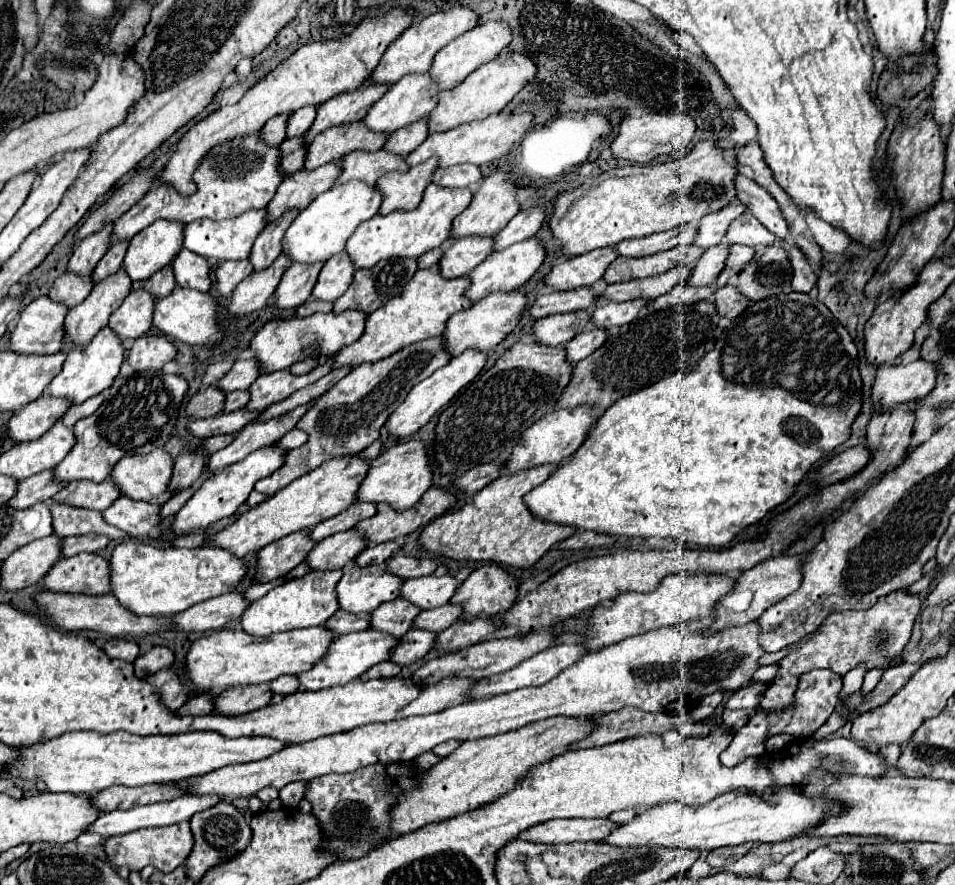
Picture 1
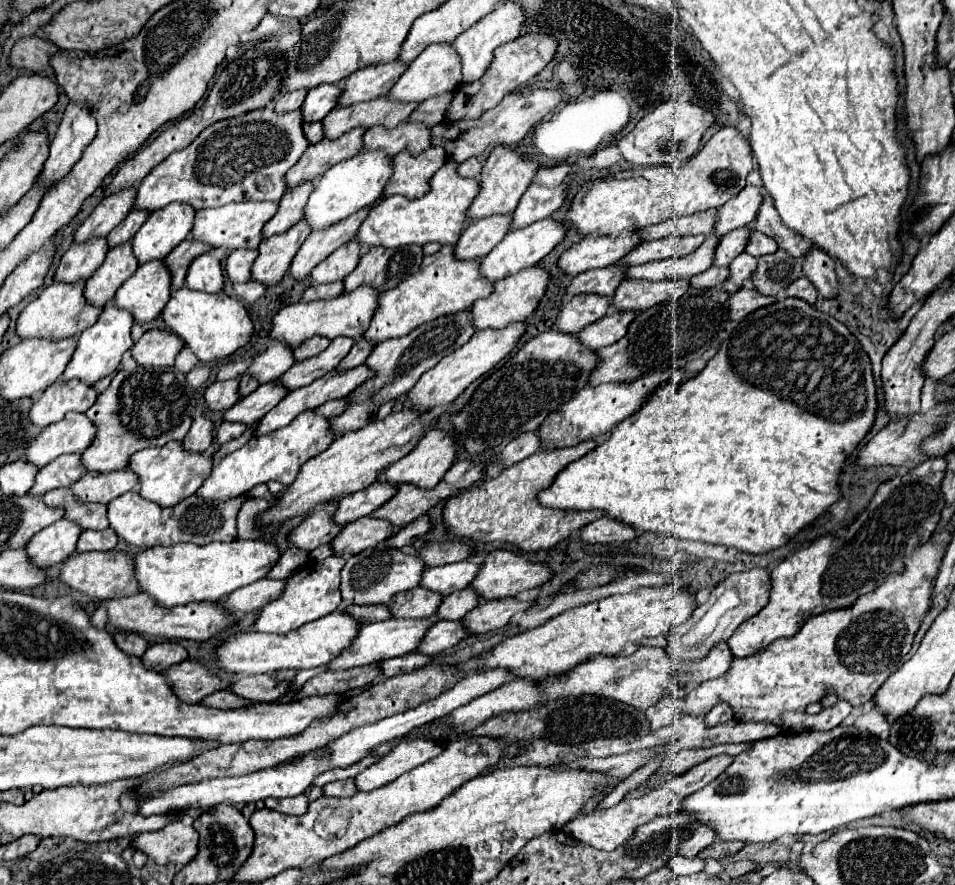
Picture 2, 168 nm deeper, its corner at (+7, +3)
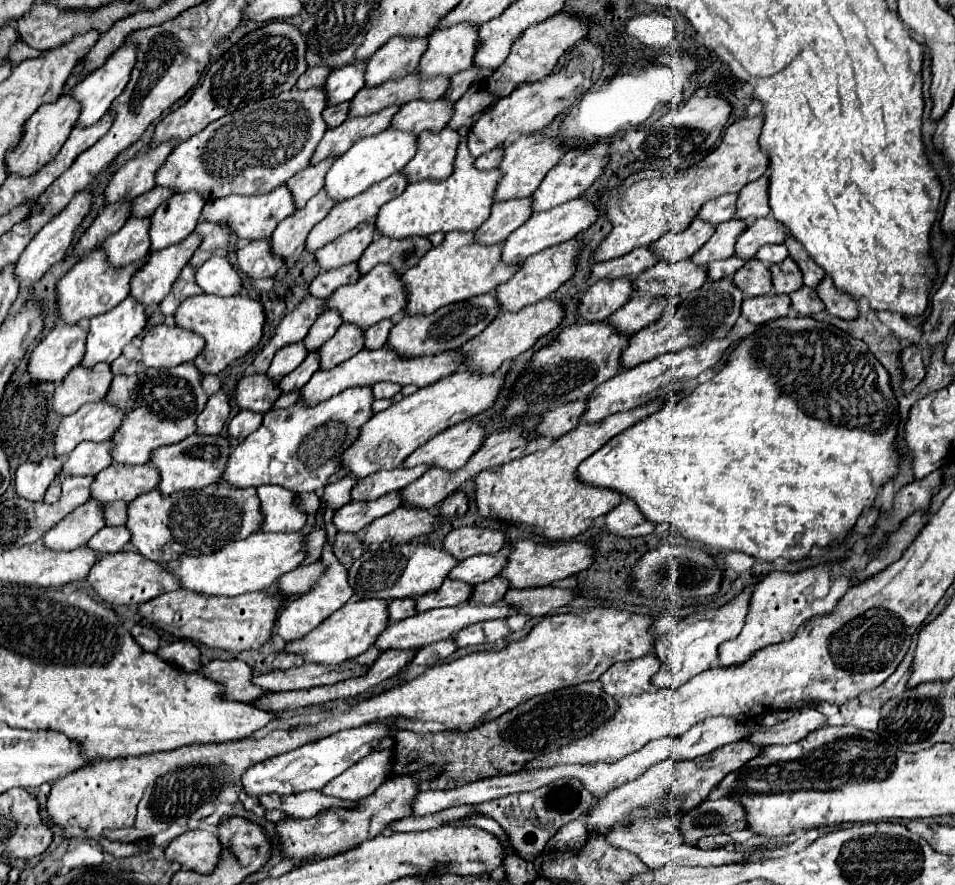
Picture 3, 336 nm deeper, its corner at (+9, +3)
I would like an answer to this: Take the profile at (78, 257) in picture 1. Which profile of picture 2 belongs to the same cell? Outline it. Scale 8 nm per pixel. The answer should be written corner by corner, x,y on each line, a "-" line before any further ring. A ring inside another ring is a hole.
124,188
124,192
106,196
86,218
86,222
76,230
74,242
84,242
90,236
108,236
110,230
118,226
132,210
132,196
136,196
136,188

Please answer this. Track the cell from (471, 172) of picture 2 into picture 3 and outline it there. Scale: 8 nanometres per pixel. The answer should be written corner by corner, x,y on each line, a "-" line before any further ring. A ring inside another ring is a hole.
494,148
492,152
478,156
476,162
474,162
474,166
476,166
478,170
490,170
490,168
496,168
496,166
498,166
498,160
500,160
500,158
502,158
502,148

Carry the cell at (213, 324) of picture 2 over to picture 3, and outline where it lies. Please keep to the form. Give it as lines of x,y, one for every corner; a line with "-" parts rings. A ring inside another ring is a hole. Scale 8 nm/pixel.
198,294
194,298
186,298
178,306
174,320
176,320
176,326
196,332
198,336
206,340
204,350
194,360
196,368
202,374
218,374
232,360
242,358
246,352
250,352
260,342
262,326
264,326
264,308
260,302
252,300
250,296
218,298
212,294

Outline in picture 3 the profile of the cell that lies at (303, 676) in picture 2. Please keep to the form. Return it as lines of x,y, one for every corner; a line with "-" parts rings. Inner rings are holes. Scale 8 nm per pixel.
371,647
363,654
351,659
351,661
361,665
371,665
380,656
380,654
380,650

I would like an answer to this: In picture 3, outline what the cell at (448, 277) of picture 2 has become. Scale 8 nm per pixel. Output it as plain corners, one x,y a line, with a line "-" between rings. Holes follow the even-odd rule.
450,232
446,234
444,242
436,248
430,248
422,260
410,268
404,276
404,292
406,292
406,306
404,316
420,316
432,314
442,306
468,300
472,296
480,296
492,292
498,284
508,282
520,266
506,266
500,262
502,246
482,246
474,244
474,234
470,232

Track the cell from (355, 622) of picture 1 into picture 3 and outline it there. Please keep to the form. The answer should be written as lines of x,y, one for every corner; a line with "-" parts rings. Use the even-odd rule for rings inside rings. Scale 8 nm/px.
400,598
400,600
392,600
388,604
388,620
390,622
404,620
406,616
412,616
412,614
416,614
412,598

